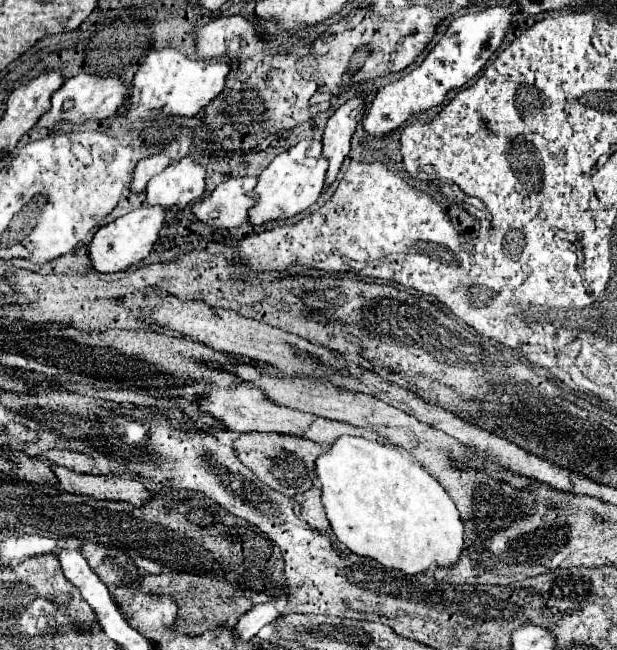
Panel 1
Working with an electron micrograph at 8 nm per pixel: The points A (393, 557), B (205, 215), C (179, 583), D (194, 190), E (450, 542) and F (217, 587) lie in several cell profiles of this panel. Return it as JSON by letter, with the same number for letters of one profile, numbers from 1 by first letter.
{"A":1,"B":2,"C":3,"D":4,"E":1,"F":3}

